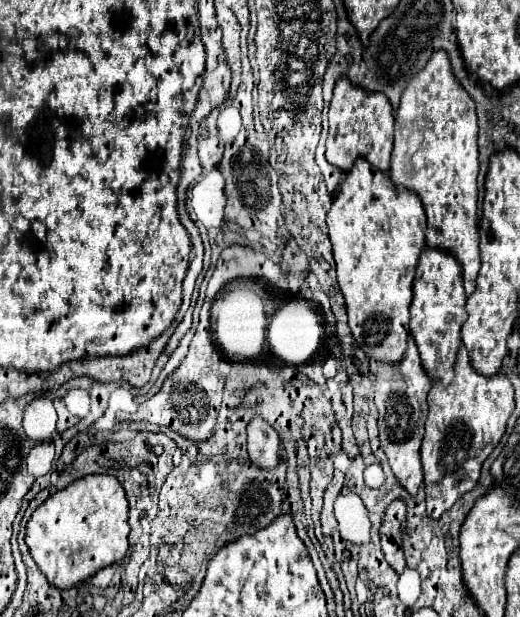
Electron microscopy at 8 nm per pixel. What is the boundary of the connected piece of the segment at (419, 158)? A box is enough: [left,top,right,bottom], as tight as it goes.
[391,51,479,295]

